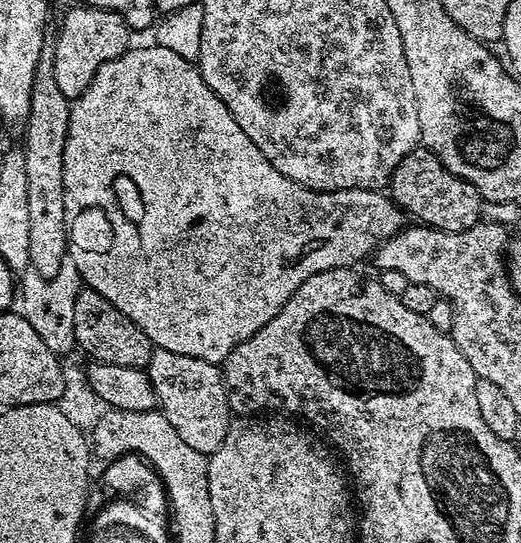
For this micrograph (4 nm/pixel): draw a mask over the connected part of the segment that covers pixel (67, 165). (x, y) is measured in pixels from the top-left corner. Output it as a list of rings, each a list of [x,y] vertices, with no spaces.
[[[155,45],[135,47],[133,46],[131,49],[123,51],[118,57],[114,57],[114,61],[106,61],[106,65],[102,65],[102,69],[98,69],[98,73],[94,73],[94,81],[90,90],[81,95],[78,100],[78,106],[80,106],[80,111],[78,107],[78,119],[81,119],[80,135],[73,134],[69,138],[68,150],[64,152],[64,168],[62,169],[66,229],[68,230],[68,257],[74,259],[83,286],[87,290],[102,293],[102,297],[106,297],[106,301],[110,301],[110,305],[114,305],[114,309],[118,309],[118,313],[126,313],[126,317],[130,317],[130,321],[134,321],[134,325],[138,325],[138,329],[142,329],[142,333],[146,333],[146,337],[150,337],[153,348],[170,349],[170,353],[182,353],[186,357],[198,357],[202,361],[210,361],[220,365],[235,347],[242,345],[242,341],[246,341],[254,333],[258,333],[258,329],[262,329],[262,325],[266,325],[266,321],[270,321],[270,317],[278,314],[282,305],[286,305],[286,301],[290,301],[290,297],[298,289],[298,285],[302,285],[302,281],[314,277],[314,273],[322,273],[330,269],[355,268],[359,259],[364,259],[367,255],[369,258],[377,247],[383,245],[387,239],[394,237],[402,230],[406,223],[406,216],[383,190],[311,191],[308,187],[290,181],[290,177],[282,177],[282,173],[278,173],[278,169],[274,169],[274,165],[270,165],[270,161],[266,161],[262,149],[258,149],[258,145],[254,145],[254,141],[250,141],[250,137],[246,137],[246,133],[242,133],[242,125],[238,125],[238,121],[234,121],[230,109],[226,109],[226,105],[222,105],[222,101],[216,96],[214,89],[210,89],[210,85],[206,85],[206,81],[200,75],[199,66],[193,60],[178,57],[178,53],[165,47]]]

